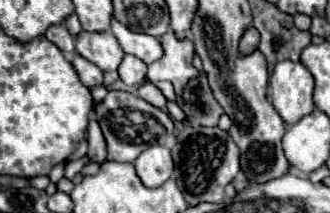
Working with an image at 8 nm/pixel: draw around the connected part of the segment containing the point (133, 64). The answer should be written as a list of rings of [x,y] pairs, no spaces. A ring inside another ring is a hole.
[[[127,54],[121,60],[117,72],[125,84],[141,84],[147,78],[147,64],[143,64],[143,60]]]

